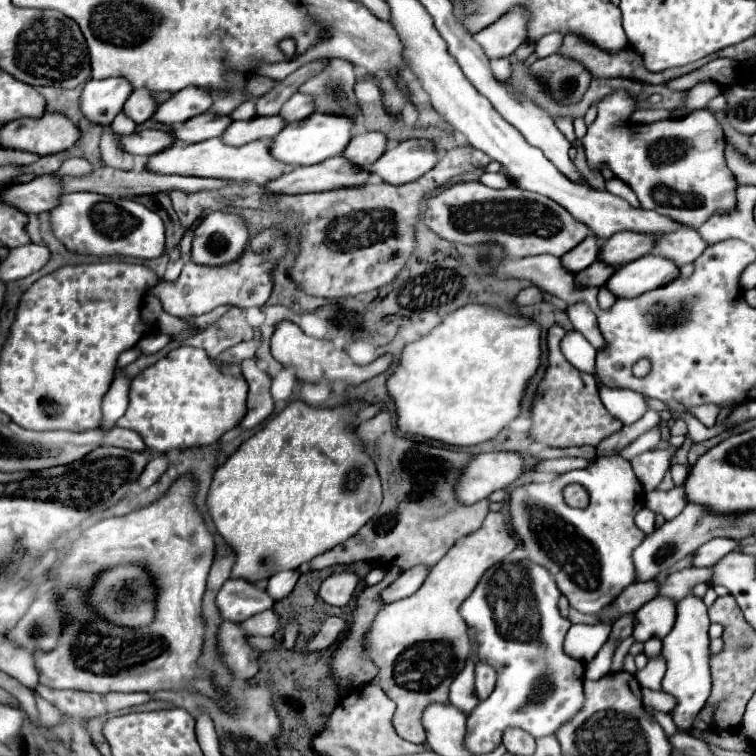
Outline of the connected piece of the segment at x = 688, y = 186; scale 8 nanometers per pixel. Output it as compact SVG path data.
M614 91L598 105L598 117L588 127L586 137L580 141L588 155L590 167L600 169L602 165L608 165L614 177L630 185L640 201L640 207L674 217L692 229L698 229L706 219L720 211L730 213L736 207L738 181L726 165L726 139L718 119L708 109L698 109L680 119L664 119L662 123L652 125L634 125L630 123L630 117L635 110L634 99L626 91Z

